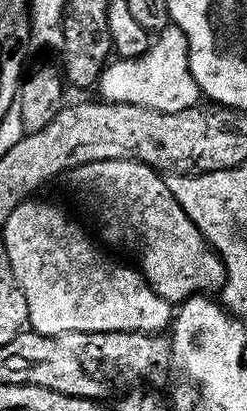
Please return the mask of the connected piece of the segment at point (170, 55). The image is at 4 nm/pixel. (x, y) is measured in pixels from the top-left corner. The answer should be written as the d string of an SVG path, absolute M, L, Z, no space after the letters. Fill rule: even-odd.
M167 27L152 41L151 49L139 59L115 60L104 69L98 83L102 101L133 104L166 114L185 112L200 105L201 91L189 64L189 44L181 27Z

